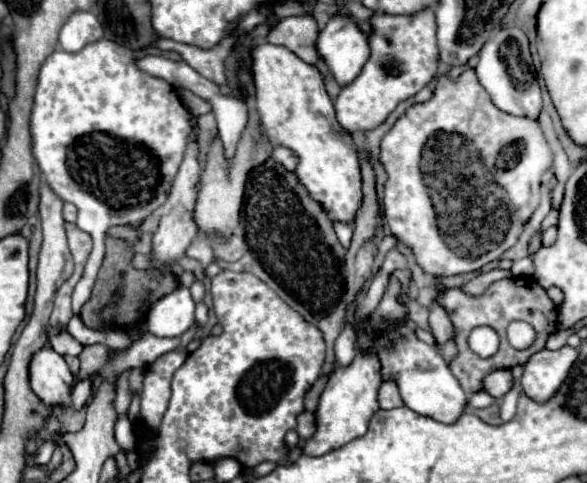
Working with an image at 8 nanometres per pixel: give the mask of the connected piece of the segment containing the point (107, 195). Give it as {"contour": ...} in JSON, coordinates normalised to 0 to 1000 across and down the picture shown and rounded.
{"contour":[[[167,83],[167,87],[157,87],[150,91],[147,99],[140,99],[136,108],[129,112],[119,112],[119,108],[109,108],[109,104],[95,104],[92,112],[85,112],[78,120],[78,128],[72,133],[68,141],[68,157],[65,157],[65,182],[61,182],[61,199],[58,199],[58,224],[55,224],[55,248],[51,248],[51,265],[55,265],[55,311],[58,311],[58,323],[68,340],[68,352],[72,352],[72,364],[75,364],[75,377],[85,381],[85,389],[109,414],[109,418],[123,418],[129,422],[133,431],[133,472],[140,472],[143,480],[150,480],[160,497],[160,518],[147,542],[147,555],[143,555],[143,571],[140,580],[129,588],[129,600],[126,600],[126,613],[123,613],[123,646],[133,650],[133,642],[140,638],[140,629],[153,617],[153,600],[157,600],[157,588],[164,580],[164,567],[167,567],[167,555],[174,547],[174,534],[177,534],[177,489],[184,480],[184,472],[198,468],[198,464],[228,464],[228,468],[242,468],[242,460],[269,431],[283,418],[286,410],[286,398],[290,398],[290,385],[293,385],[293,373],[303,356],[303,344],[310,335],[310,319],[317,311],[317,290],[320,290],[320,273],[324,273],[324,253],[320,253],[324,236],[320,228],[310,219],[303,195],[296,190],[293,178],[286,178],[279,166],[273,161],[262,161],[262,157],[252,157],[232,141],[232,128],[225,124],[225,104],[221,99],[211,99],[191,83]]]}

